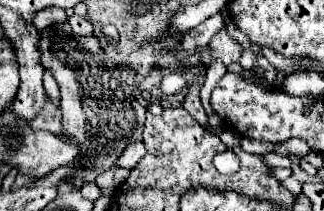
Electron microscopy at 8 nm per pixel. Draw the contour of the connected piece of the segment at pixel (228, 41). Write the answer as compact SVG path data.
M221 28L207 44L207 50L211 52L211 62L223 62L225 66L237 64L241 58L241 44L229 36L225 28Z

